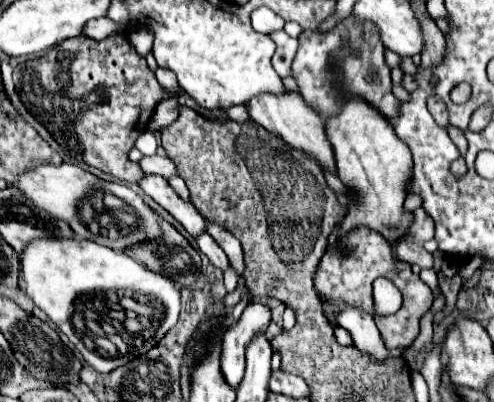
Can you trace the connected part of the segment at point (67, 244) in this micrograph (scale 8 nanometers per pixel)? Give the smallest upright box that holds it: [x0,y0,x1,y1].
[20,237,180,373]

